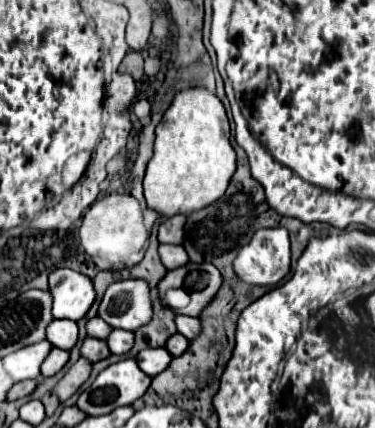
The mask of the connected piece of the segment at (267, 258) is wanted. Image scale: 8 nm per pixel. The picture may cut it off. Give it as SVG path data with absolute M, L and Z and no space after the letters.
M286 228L258 230L236 260L236 274L258 286L274 286L290 272L290 240Z

